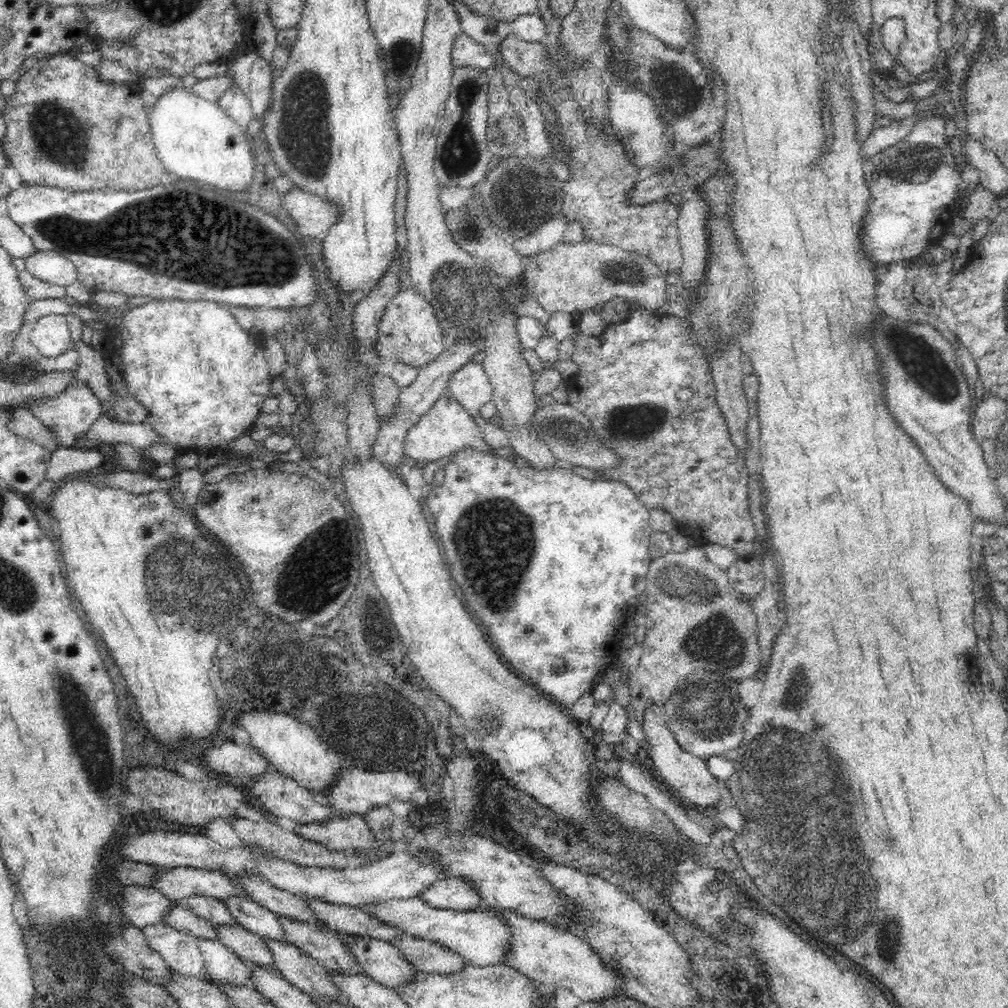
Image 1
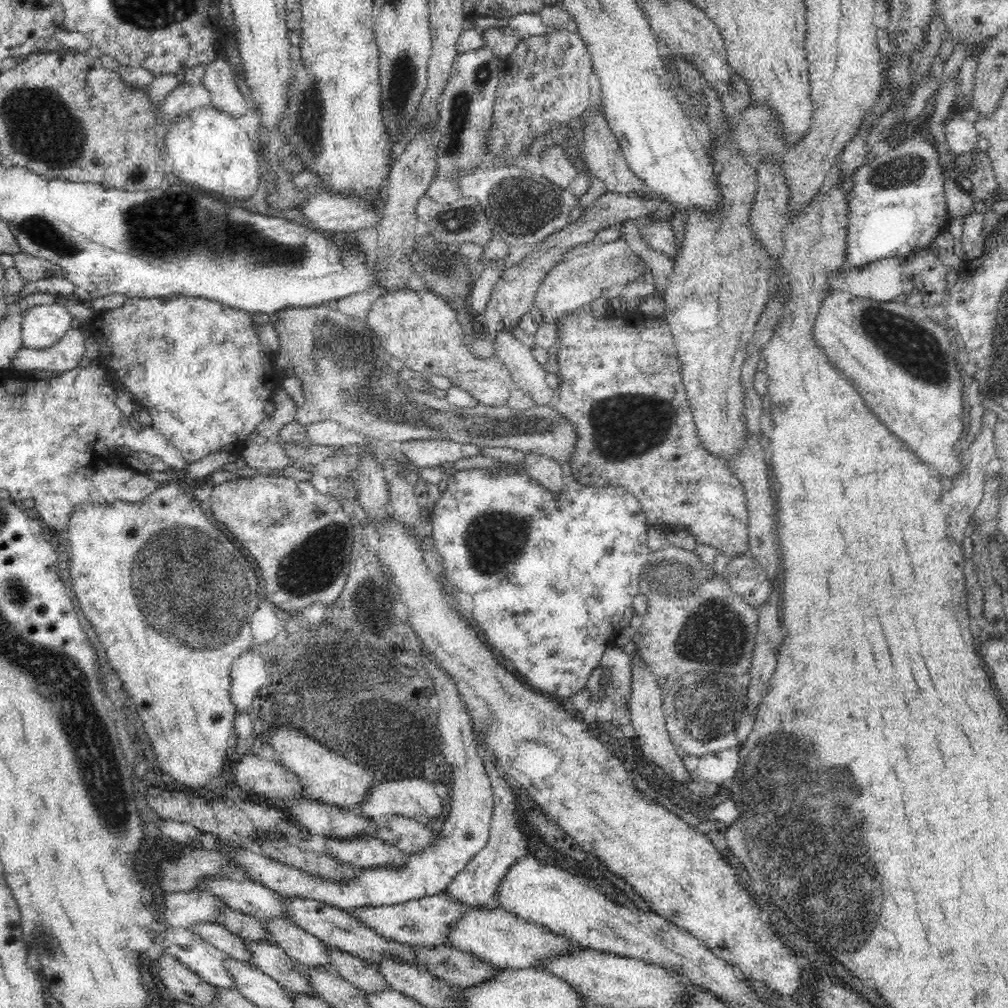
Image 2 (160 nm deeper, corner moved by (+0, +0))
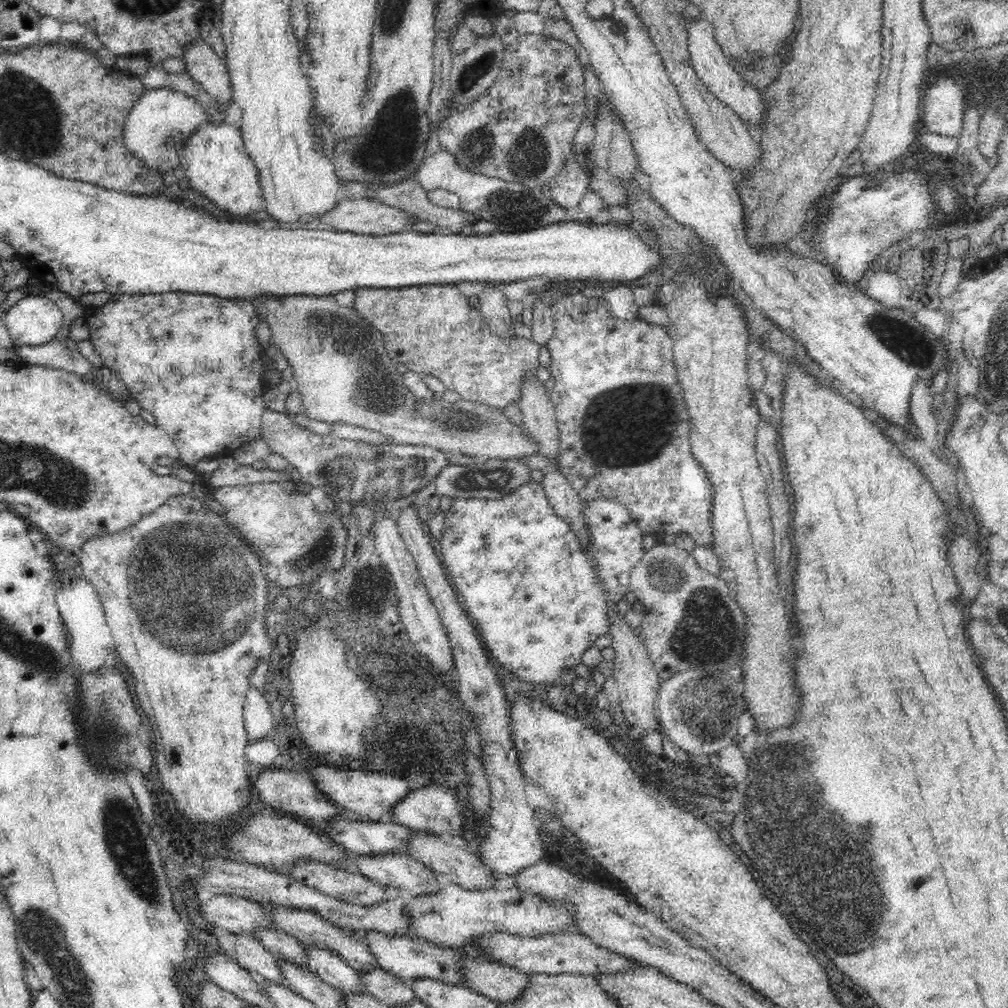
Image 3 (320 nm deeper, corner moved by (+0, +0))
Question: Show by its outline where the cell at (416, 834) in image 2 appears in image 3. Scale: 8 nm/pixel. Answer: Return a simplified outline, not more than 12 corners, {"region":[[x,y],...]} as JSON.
{"region":[[410,829],[408,854],[466,889],[494,884],[474,853]]}

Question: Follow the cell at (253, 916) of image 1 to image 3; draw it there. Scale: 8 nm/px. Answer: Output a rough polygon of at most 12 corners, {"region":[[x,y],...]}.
{"region":[[306,944],[308,969],[343,994],[364,993],[360,973],[339,954]]}

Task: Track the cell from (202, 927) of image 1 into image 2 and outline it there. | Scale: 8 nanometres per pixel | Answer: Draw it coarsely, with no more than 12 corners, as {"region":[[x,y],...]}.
{"region":[[220,923],[189,930],[226,957],[252,965],[246,940]]}

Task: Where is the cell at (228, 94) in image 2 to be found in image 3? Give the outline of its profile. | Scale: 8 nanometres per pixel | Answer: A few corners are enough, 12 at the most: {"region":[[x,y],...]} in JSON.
{"region":[[201,38],[183,50],[185,71],[226,110],[232,87],[225,61]]}

